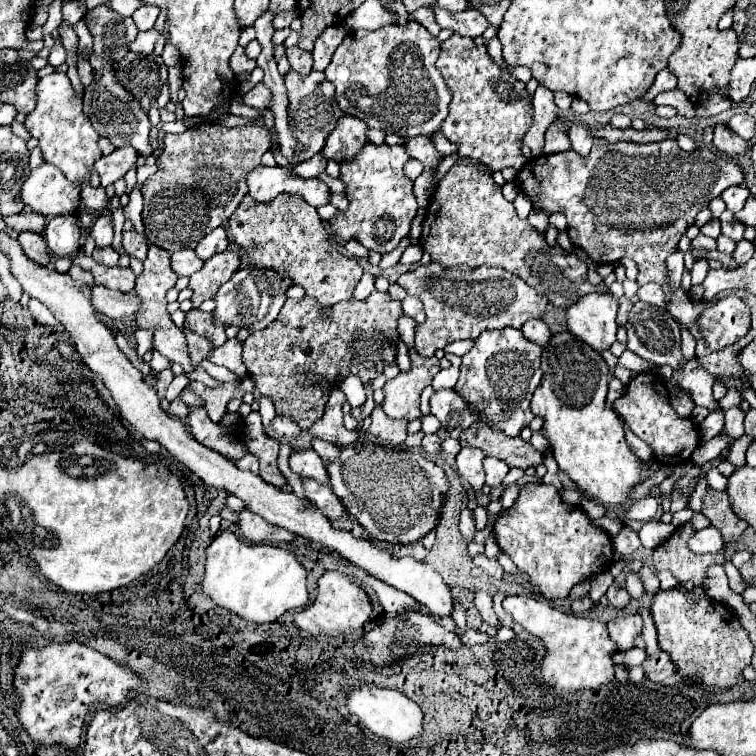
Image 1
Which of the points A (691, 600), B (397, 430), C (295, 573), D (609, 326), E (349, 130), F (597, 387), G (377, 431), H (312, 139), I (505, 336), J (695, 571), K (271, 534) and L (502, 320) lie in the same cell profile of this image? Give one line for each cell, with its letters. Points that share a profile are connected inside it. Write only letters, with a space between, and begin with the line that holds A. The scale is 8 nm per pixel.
A
B G
C
D
E
F
H
I
J
K
L

